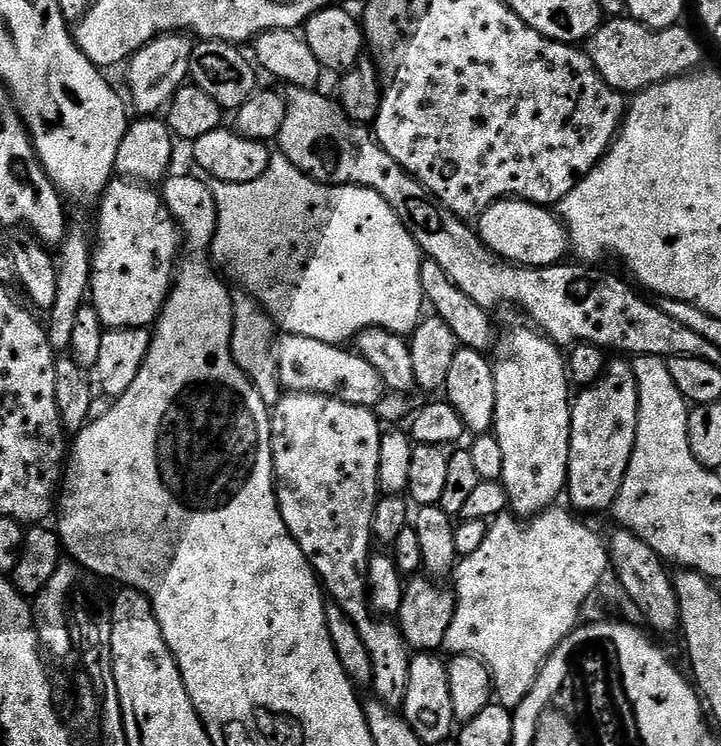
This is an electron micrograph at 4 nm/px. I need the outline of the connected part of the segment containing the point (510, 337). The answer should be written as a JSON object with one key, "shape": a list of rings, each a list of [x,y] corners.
{"shape":[[[535,327],[528,328],[512,328],[508,333],[501,335],[498,340],[499,347],[504,347],[504,357],[494,364],[494,398],[496,399],[496,422],[494,425],[494,435],[498,438],[498,446],[502,446],[502,474],[499,481],[504,485],[506,494],[508,495],[509,509],[517,517],[531,518],[537,516],[540,512],[553,507],[557,503],[556,500],[565,495],[568,487],[568,467],[570,466],[570,430],[572,429],[572,405],[574,403],[573,393],[568,393],[570,389],[570,377],[568,375],[568,366],[566,356],[557,345],[553,344],[543,332]]]}

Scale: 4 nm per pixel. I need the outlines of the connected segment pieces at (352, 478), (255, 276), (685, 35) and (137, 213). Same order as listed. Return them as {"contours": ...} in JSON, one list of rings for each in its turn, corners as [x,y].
{"contours":[[[[294,392],[281,395],[276,406],[271,409],[270,415],[272,417],[272,474],[276,489],[276,501],[280,507],[282,518],[288,527],[288,533],[294,538],[294,542],[298,542],[302,554],[306,554],[310,566],[315,570],[319,583],[322,585],[323,591],[330,597],[331,603],[339,606],[354,622],[354,626],[370,654],[370,662],[372,663],[372,683],[370,688],[371,691],[376,691],[373,692],[375,699],[390,709],[403,709],[406,690],[410,686],[410,666],[408,665],[410,649],[407,642],[404,641],[404,636],[400,633],[399,623],[393,622],[388,618],[381,618],[370,607],[370,593],[368,591],[368,557],[373,551],[372,544],[374,545],[372,519],[374,518],[374,506],[381,495],[379,484],[379,444],[382,435],[382,424],[377,419],[375,411],[371,408],[354,406],[353,404],[342,402],[333,396],[323,396],[313,392]]],[[[279,154],[273,155],[269,159],[268,168],[262,174],[262,178],[254,178],[254,182],[231,184],[221,180],[212,180],[210,187],[216,203],[216,233],[210,249],[211,259],[214,261],[215,267],[233,285],[235,285],[234,283],[241,284],[239,287],[261,305],[281,333],[302,338],[314,338],[314,342],[344,346],[367,328],[385,328],[388,332],[403,337],[416,331],[416,326],[422,319],[420,311],[426,308],[422,278],[420,277],[422,253],[412,235],[406,230],[406,226],[402,226],[398,214],[394,214],[394,210],[388,205],[386,198],[382,198],[382,194],[378,194],[372,188],[360,188],[357,184],[320,184],[317,180],[313,180],[307,172],[299,172],[286,157]]],[[[612,18],[601,23],[595,34],[588,37],[586,51],[601,78],[615,92],[625,94],[635,94],[675,76],[689,75],[701,67],[700,44],[684,26],[649,30],[631,18]]],[[[116,178],[99,197],[100,217],[96,220],[96,228],[94,224],[90,307],[98,314],[105,329],[148,328],[155,325],[172,290],[178,261],[182,256],[182,229],[173,218],[165,197],[160,197],[156,191],[155,187],[147,184]]]]}

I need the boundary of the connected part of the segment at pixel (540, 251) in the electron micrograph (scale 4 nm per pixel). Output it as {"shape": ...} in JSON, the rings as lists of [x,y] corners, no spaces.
{"shape":[[[509,198],[492,204],[478,218],[478,231],[488,249],[512,264],[545,268],[561,263],[570,252],[563,220],[545,205],[531,204],[529,200]]]}

